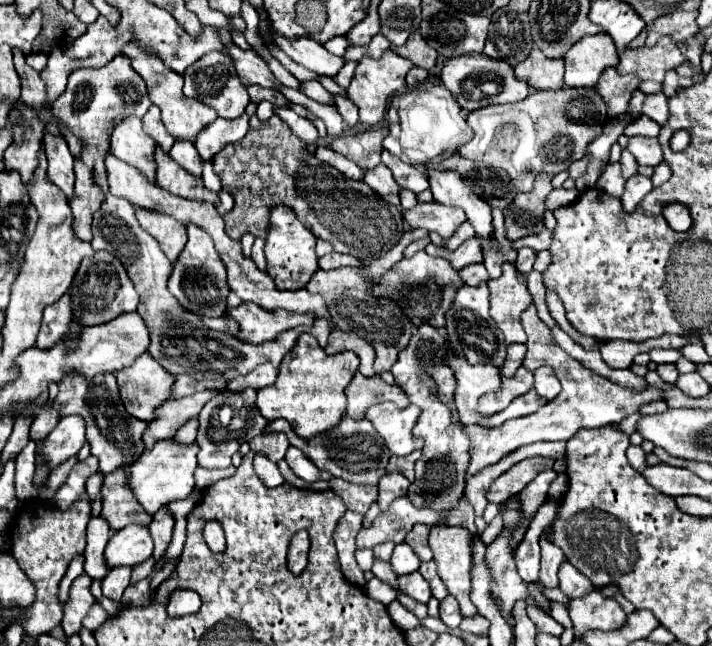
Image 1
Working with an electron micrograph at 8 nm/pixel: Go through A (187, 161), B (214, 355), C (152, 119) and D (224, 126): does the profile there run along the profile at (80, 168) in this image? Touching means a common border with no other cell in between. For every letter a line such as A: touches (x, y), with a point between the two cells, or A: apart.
A: apart
B: touches (94, 213)
C: touches (146, 111)
D: apart

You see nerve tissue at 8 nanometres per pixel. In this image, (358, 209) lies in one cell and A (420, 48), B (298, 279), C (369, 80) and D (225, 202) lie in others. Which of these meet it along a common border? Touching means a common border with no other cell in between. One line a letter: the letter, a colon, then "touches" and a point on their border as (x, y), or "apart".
A: apart
B: touches (295, 215)
C: apart
D: touches (233, 200)

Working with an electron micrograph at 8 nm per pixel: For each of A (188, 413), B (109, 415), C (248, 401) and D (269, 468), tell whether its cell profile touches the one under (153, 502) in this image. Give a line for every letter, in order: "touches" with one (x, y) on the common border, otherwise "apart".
A: touches (158, 441)
B: touches (137, 458)
C: touches (197, 454)
D: apart

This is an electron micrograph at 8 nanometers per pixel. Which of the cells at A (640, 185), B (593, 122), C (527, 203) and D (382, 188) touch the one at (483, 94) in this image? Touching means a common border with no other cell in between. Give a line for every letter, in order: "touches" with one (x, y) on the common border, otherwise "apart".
A: apart
B: touches (501, 103)
C: apart
D: apart

